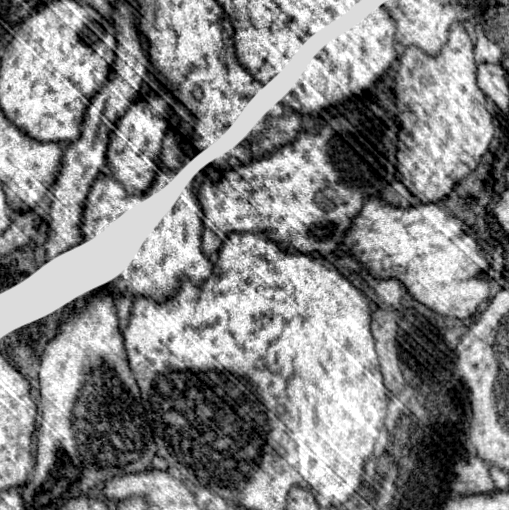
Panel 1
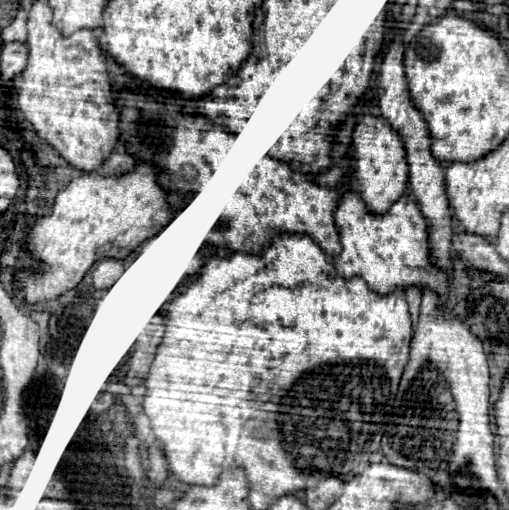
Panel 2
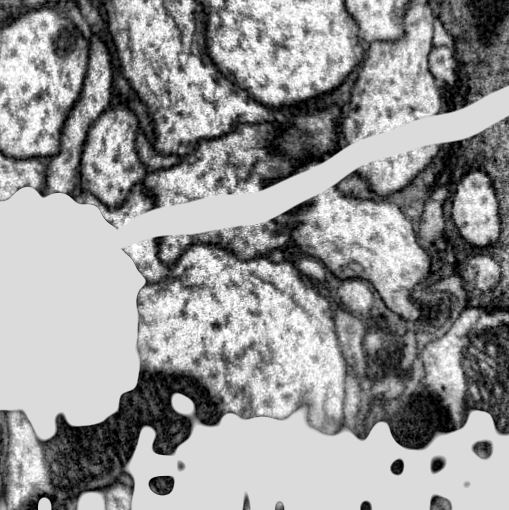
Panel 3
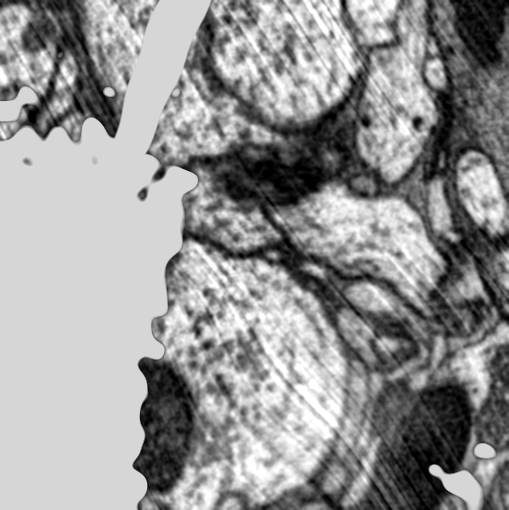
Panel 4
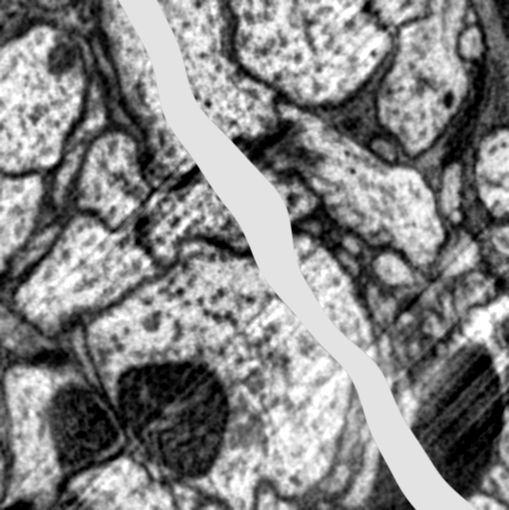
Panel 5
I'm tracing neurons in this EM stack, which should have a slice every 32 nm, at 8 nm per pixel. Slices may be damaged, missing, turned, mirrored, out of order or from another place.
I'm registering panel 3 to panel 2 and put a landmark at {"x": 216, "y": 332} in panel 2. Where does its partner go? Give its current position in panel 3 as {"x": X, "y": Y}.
{"x": 287, "y": 330}

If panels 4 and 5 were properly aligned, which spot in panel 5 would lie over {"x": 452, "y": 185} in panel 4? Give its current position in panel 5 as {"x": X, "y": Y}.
{"x": 472, "y": 169}

